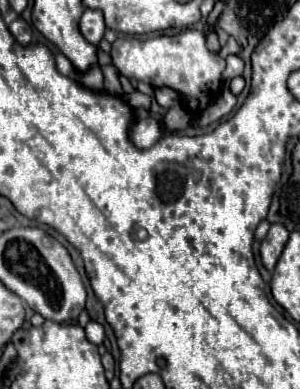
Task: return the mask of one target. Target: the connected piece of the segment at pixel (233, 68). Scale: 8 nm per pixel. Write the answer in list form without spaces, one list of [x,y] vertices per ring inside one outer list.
[[[229,54],[229,56],[227,56],[227,66],[225,66],[225,70],[223,70],[223,82],[229,84],[231,78],[241,76],[241,74],[243,74],[243,66],[245,66],[245,62],[243,62],[241,56]]]

